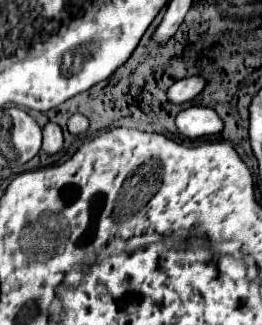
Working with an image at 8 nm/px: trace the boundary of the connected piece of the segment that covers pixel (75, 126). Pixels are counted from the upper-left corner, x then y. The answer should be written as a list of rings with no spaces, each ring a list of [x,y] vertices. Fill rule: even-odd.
[[[72,115],[70,119],[68,119],[68,131],[72,133],[72,135],[80,135],[80,133],[84,133],[88,129],[88,119],[84,117],[84,115]]]

